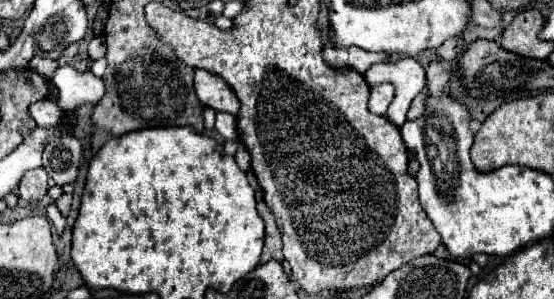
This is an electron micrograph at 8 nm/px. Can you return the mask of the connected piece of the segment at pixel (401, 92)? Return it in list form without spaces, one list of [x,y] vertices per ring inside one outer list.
[[[407,56],[391,64],[371,66],[371,70],[365,74],[365,80],[369,84],[389,82],[395,86],[395,98],[389,104],[389,110],[385,116],[395,126],[403,126],[411,100],[425,88],[425,70],[415,58]]]

